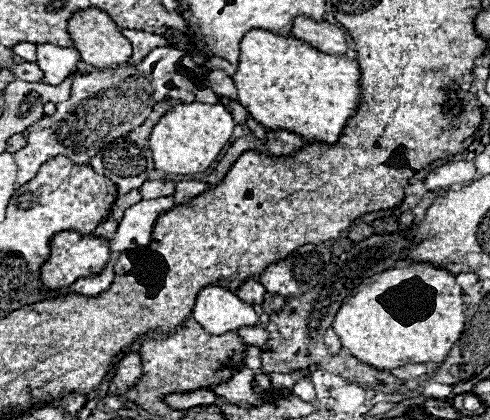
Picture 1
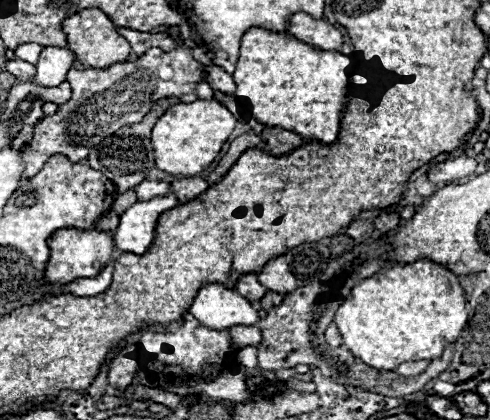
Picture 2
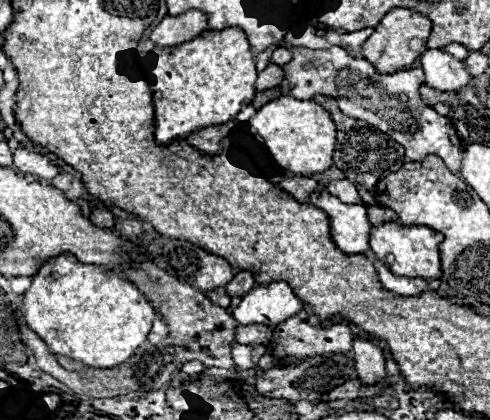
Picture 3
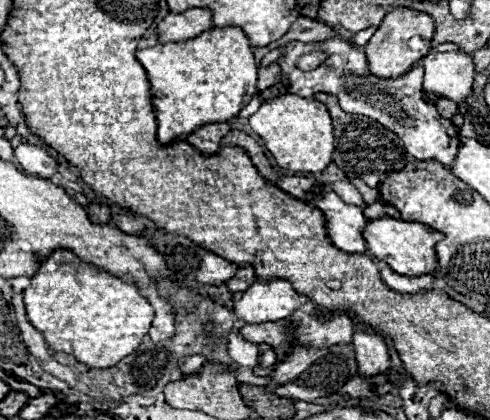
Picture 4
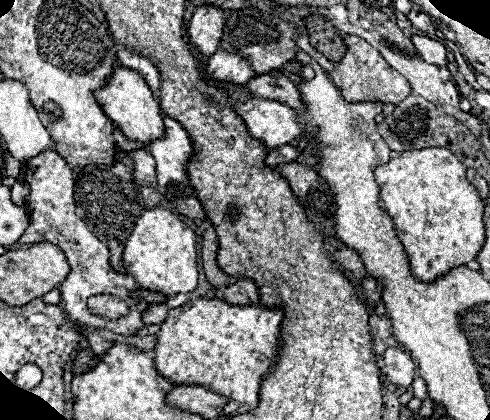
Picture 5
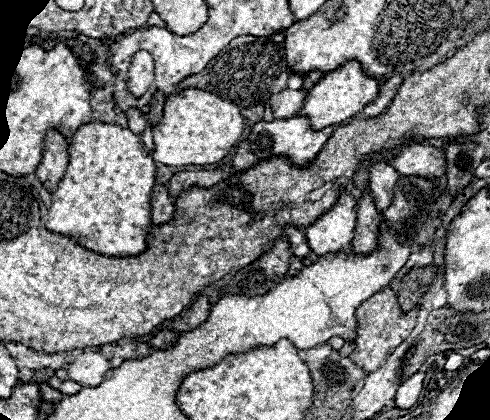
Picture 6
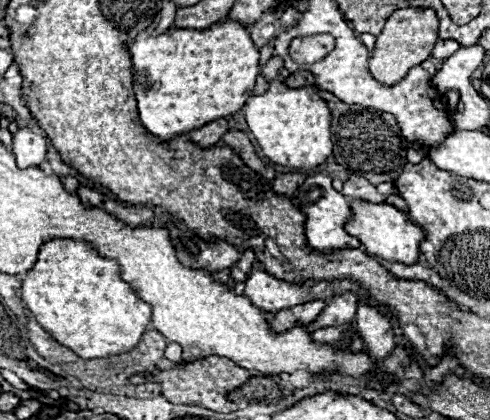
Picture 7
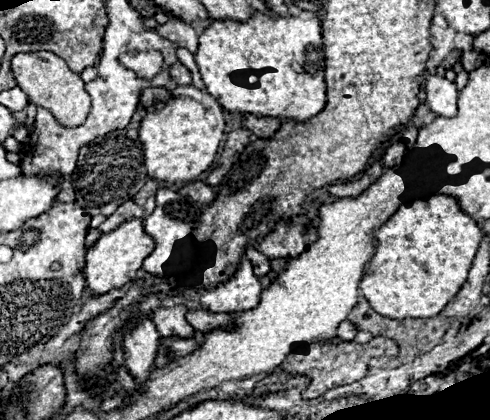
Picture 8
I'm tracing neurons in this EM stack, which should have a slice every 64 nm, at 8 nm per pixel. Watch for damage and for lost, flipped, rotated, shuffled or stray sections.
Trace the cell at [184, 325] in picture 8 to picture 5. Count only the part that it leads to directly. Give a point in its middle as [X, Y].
[221, 66]

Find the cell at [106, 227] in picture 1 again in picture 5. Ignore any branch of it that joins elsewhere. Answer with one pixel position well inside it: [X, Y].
[127, 145]

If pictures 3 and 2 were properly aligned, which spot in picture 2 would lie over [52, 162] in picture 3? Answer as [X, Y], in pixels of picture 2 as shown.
[437, 162]

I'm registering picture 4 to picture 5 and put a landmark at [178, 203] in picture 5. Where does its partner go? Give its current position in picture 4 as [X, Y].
[306, 181]

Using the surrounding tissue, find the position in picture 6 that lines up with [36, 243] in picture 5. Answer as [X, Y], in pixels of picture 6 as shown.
[205, 2]

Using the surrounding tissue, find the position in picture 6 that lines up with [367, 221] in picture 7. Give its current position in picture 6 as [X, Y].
[314, 109]

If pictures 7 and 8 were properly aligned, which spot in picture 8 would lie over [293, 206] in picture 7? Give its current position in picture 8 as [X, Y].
[196, 217]

